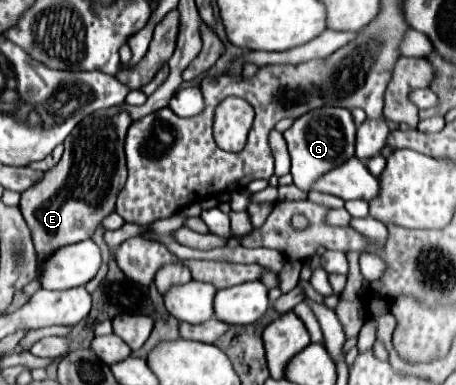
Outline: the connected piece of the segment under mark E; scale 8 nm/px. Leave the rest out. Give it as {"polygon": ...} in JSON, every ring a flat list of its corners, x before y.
{"polygon":[[119,106,83,118,67,136,59,164,21,194,19,208,33,236,37,268,41,268,55,250,91,238,103,218,115,210,117,194,127,176,123,140,129,126,131,118]]}

